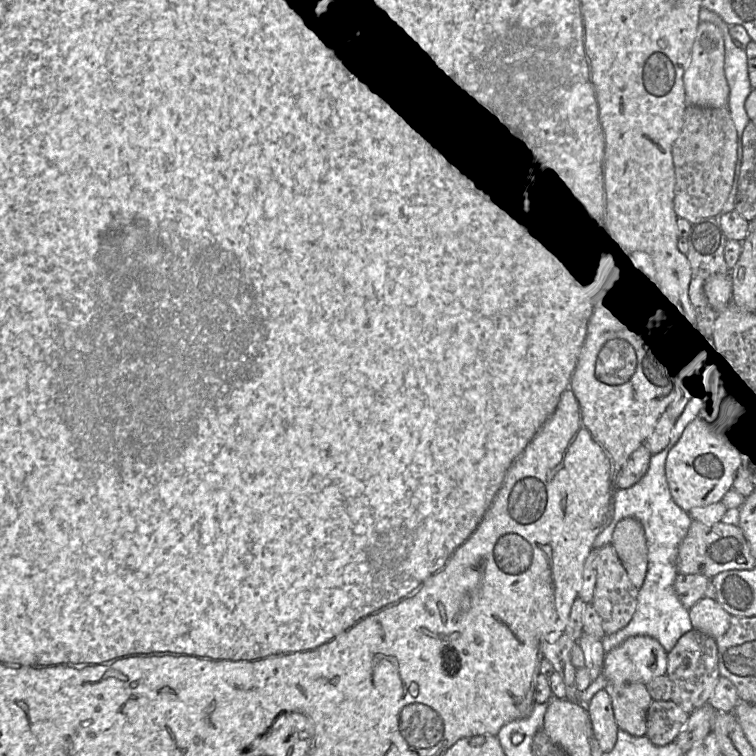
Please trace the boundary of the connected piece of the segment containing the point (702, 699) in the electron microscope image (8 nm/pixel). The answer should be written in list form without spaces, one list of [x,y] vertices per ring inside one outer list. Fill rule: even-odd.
[[[694,628],[682,635],[667,655],[666,676],[672,683],[670,700],[685,712],[691,714],[707,704],[720,677],[716,639]]]

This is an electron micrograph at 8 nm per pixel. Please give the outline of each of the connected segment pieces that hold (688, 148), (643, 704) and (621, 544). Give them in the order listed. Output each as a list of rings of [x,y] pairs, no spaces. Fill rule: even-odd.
[[[687,106],[681,131],[672,147],[672,158],[677,217],[693,225],[722,214],[737,162],[737,131],[728,107]]]
[[[646,684],[610,685],[609,694],[618,727],[632,736],[646,735],[647,711],[653,701]]]
[[[632,517],[620,520],[614,529],[611,544],[631,582],[636,588],[641,588],[648,569],[647,541],[642,524]]]

